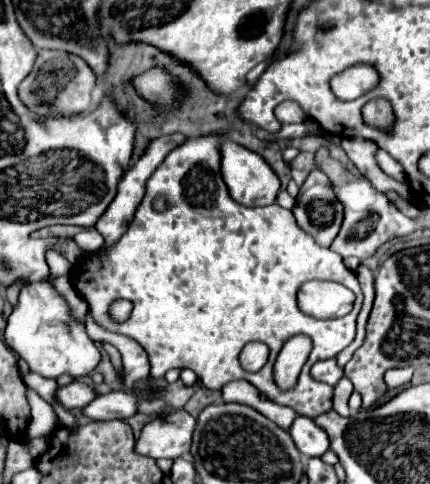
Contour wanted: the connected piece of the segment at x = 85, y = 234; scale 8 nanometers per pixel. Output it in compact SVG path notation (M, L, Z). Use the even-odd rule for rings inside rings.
M86 228L86 230L82 230L80 234L74 236L74 240L76 240L76 244L78 244L80 248L84 248L84 250L88 250L88 252L94 252L94 250L98 250L98 248L104 244L104 238L102 238L102 234L100 234L96 228Z

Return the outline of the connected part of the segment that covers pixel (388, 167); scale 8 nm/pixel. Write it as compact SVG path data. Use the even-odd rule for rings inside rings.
M378 150L378 154L376 154L376 158L378 158L378 164L380 164L380 168L388 174L388 176L392 176L394 180L398 180L398 182L402 182L402 184L408 184L406 182L406 172L402 172L402 166L400 166L400 162L396 162L388 152L384 152L384 150Z

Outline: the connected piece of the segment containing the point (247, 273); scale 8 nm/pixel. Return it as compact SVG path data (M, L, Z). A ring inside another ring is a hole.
M202 136L188 138L184 144L174 148L148 178L146 194L136 208L128 232L108 252L96 252L96 256L84 258L80 264L96 264L96 268L92 270L90 278L78 280L76 266L72 272L72 280L76 280L74 286L86 298L90 312L98 324L102 324L110 332L118 332L136 340L146 350L152 378L164 378L164 374L172 368L190 368L210 390L220 390L232 380L248 380L262 394L270 396L272 402L290 406L302 416L316 418L332 410L334 388L330 384L316 382L310 376L310 368L318 360L334 358L354 340L356 316L362 308L362 290L358 278L352 270L344 266L342 256L318 246L312 236L298 228L290 210L278 204L264 208L248 208L234 202L220 176L218 146L220 136ZM308 280L332 280L348 286L356 294L354 310L348 316L336 320L318 320L304 314L298 308L296 294L298 288ZM122 298L130 300L134 308L126 322L116 322L110 318L110 304ZM296 334L306 334L314 340L314 344L320 342L322 346L312 348L298 384L292 390L280 390L274 382L272 368L278 352L282 350L282 344ZM256 340L270 346L270 358L260 372L252 374L240 366L238 354L242 352L244 344Z

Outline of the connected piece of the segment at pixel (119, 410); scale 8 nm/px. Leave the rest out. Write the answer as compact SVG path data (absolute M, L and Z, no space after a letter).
M108 392L90 402L82 412L94 420L126 420L138 414L138 396L130 392Z

